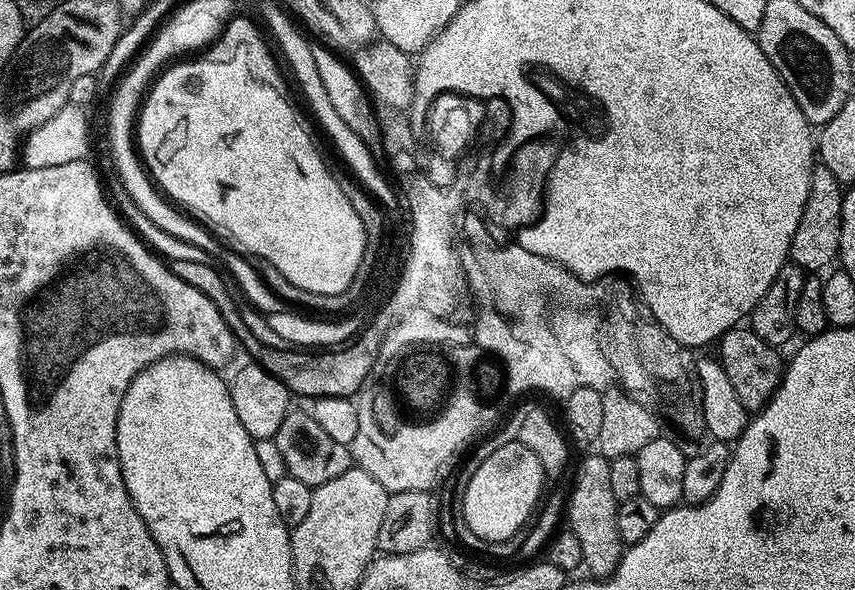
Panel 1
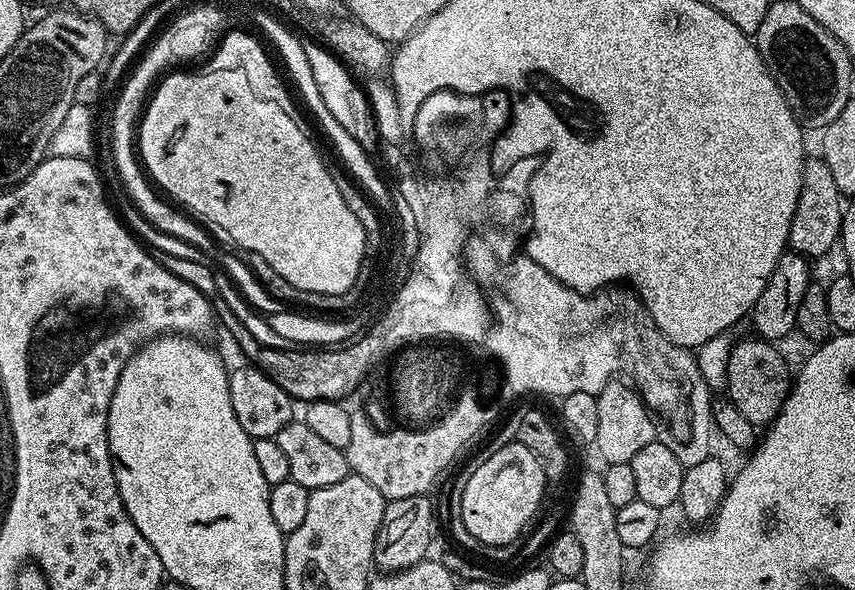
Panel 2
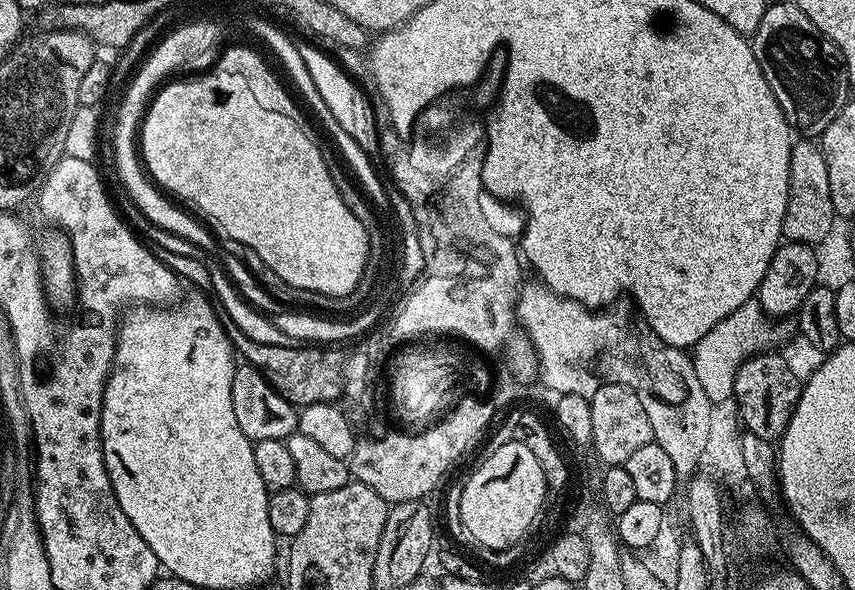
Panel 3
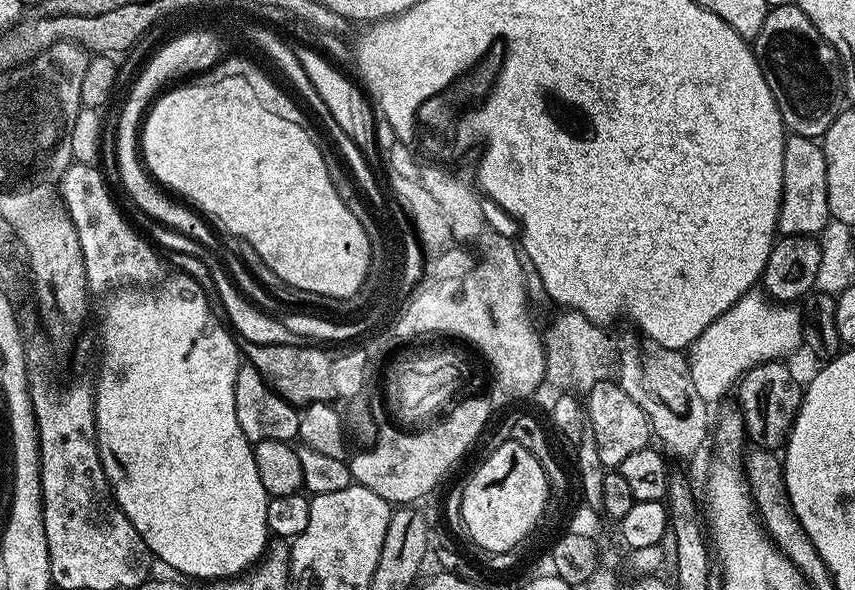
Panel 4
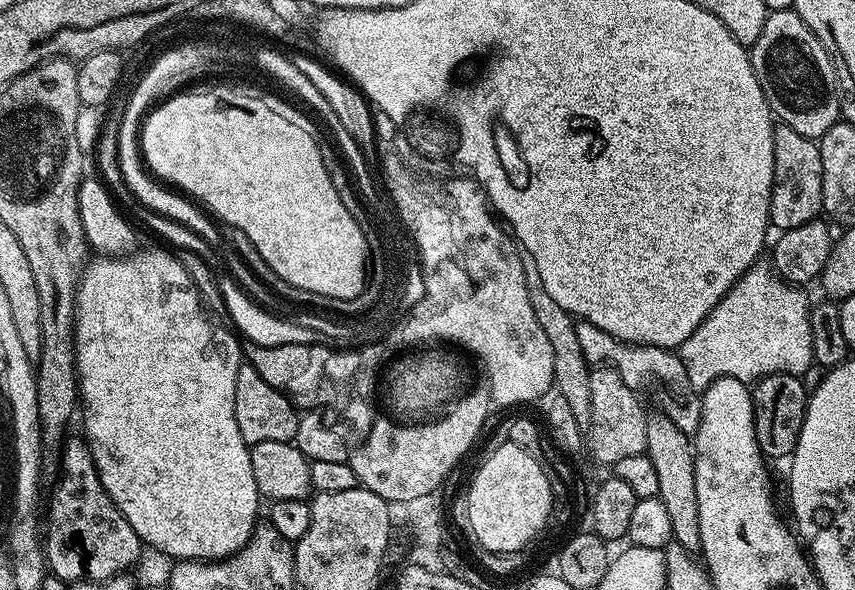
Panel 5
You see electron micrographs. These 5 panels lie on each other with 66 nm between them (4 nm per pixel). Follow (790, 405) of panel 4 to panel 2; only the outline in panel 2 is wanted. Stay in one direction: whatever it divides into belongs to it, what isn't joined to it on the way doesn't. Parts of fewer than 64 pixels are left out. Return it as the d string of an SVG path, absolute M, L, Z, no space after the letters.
M751 338L752 340L737 339L732 346L728 359L728 383L726 385L727 399L731 401L746 421L756 430L773 424L776 416L782 410L788 393L794 383L793 369L788 369L784 356L779 352L775 343Z

